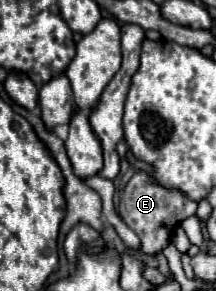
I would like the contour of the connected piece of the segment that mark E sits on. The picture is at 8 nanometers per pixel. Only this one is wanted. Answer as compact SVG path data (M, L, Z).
M134 174L128 188L130 190L122 192L122 198L118 204L118 214L126 222L126 226L138 234L144 254L158 256L162 252L162 248L166 248L166 244L170 244L170 238L172 238L174 230L180 226L180 222L184 218L196 214L196 202L192 202L188 198L184 200L184 196L178 190L168 190L158 184L152 184L150 174Z

